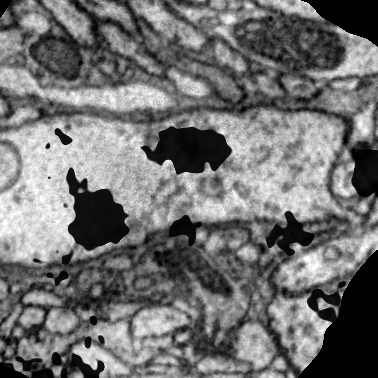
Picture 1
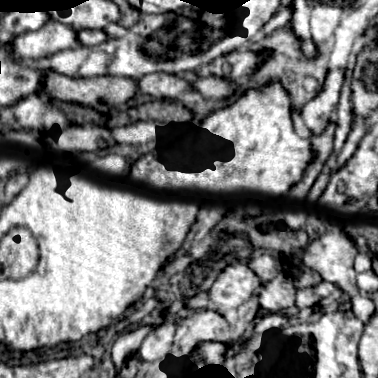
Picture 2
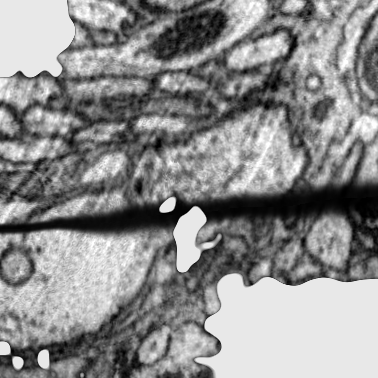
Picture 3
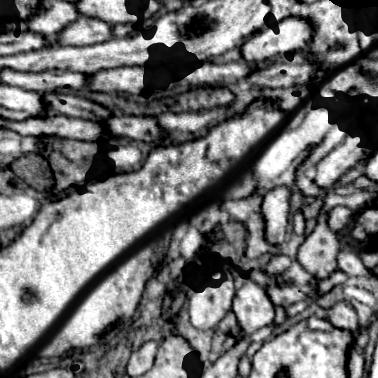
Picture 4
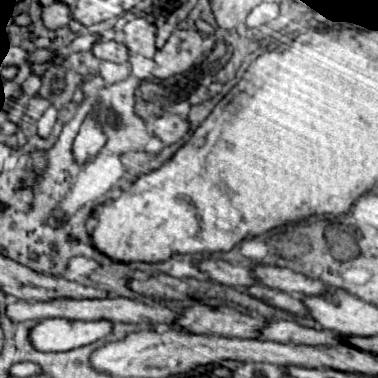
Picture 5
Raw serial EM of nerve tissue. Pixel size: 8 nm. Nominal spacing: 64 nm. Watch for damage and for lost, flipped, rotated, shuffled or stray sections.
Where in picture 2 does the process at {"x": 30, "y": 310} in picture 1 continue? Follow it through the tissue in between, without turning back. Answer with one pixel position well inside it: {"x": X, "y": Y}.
{"x": 133, "y": 363}

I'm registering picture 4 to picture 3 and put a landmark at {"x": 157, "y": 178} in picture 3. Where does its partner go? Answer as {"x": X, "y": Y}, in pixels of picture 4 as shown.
{"x": 172, "y": 169}

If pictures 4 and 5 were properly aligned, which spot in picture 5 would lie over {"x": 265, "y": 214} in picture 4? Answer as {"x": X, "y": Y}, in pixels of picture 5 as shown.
{"x": 104, "y": 127}

